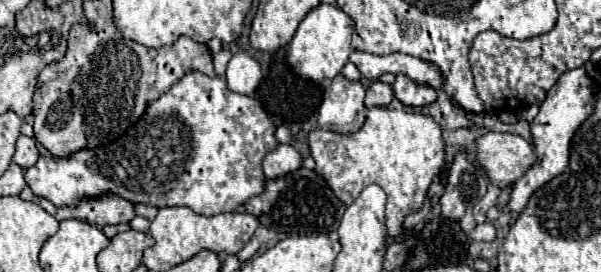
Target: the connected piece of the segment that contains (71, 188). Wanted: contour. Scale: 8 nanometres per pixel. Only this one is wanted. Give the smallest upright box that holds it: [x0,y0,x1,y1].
[25,69,279,217]

